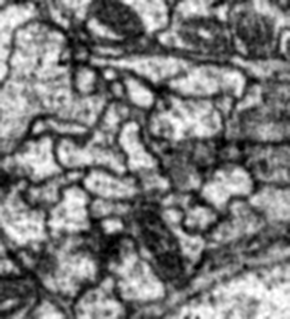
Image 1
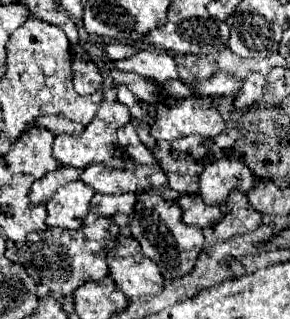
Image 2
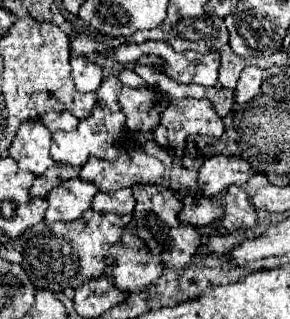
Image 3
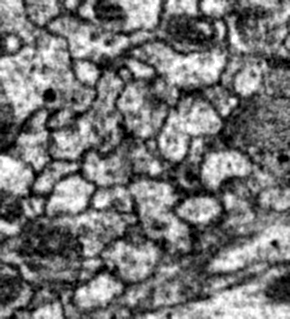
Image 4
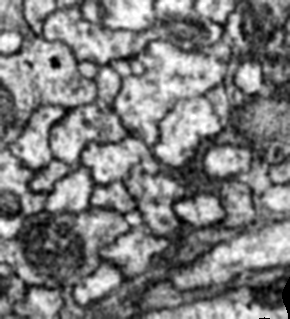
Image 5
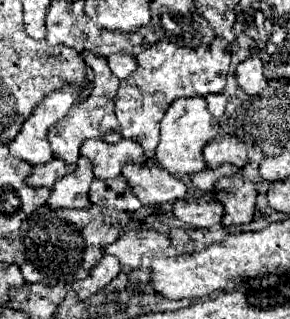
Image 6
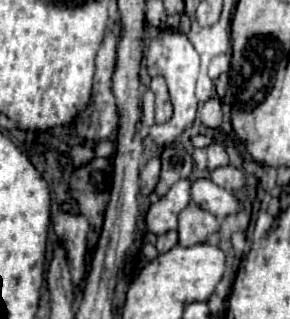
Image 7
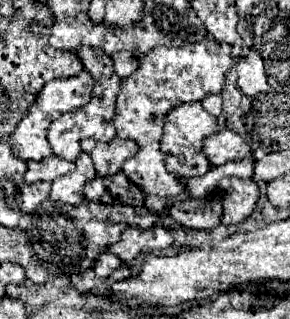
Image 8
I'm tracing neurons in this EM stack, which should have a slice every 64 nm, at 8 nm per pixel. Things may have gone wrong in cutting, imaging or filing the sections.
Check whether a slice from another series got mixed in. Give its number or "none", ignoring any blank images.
7

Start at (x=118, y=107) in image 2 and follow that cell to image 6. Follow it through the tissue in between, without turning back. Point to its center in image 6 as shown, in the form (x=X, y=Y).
(x=96, y=119)

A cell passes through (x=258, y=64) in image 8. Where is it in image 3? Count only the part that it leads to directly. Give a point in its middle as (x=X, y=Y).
(x=248, y=88)

